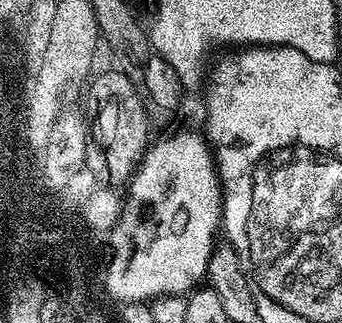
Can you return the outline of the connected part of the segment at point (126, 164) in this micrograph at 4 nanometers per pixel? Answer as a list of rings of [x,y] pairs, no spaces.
[[[121,70],[103,72],[89,84],[89,94],[95,99],[95,121],[89,131],[87,162],[92,173],[99,176],[130,177],[135,171],[145,149],[147,140],[147,112],[143,109],[144,97],[135,83]]]

